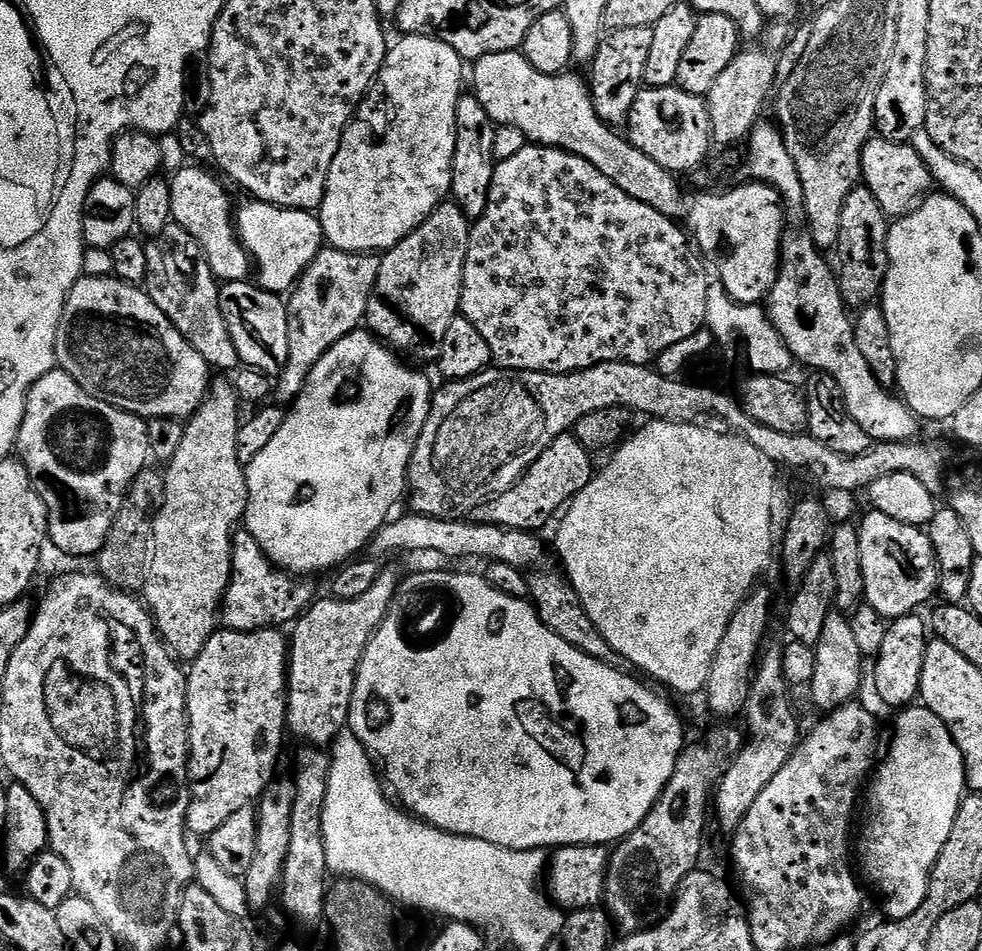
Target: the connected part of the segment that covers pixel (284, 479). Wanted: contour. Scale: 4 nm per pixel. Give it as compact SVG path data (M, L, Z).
M357 330L344 336L340 341L325 354L320 361L312 368L312 373L308 379L308 384L301 390L300 395L296 397L294 403L291 405L290 411L285 415L284 421L282 422L282 430L278 430L278 434L274 434L274 439L270 441L266 446L266 450L262 450L262 454L258 454L258 458L254 458L246 466L246 475L248 478L248 505L244 511L244 518L242 521L243 527L247 530L251 536L256 539L258 546L262 546L262 550L268 557L271 558L272 563L277 568L281 568L286 573L291 574L296 578L312 578L315 572L328 572L331 573L333 570L339 569L341 566L357 559L361 555L360 552L363 548L367 549L372 543L372 539L378 534L378 530L384 524L387 524L390 517L393 515L392 507L399 502L400 499L405 499L406 496L406 485L408 483L408 465L412 463L412 455L414 454L414 446L416 445L417 438L422 434L422 426L426 426L426 418L430 414L430 406L432 405L432 397L434 395L434 384L431 384L426 377L420 372L415 372L412 368L407 368L406 365L400 364L401 357L397 355L393 349L389 348L383 340L377 338L371 331L368 330Z

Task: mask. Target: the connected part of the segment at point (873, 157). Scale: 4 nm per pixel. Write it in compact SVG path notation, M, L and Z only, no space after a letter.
M869 138L864 144L860 176L863 187L868 188L874 198L878 198L878 206L882 206L882 210L890 218L909 216L934 188L926 162L918 158L911 143L895 144L883 138Z

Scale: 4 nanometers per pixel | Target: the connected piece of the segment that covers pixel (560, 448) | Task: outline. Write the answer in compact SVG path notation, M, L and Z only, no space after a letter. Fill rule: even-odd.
M565 434L554 438L554 442L550 442L550 446L546 451L524 471L524 475L521 476L516 484L507 488L500 495L492 497L487 504L480 504L471 512L471 523L493 524L499 528L513 528L514 530L522 530L523 532L531 532L533 534L539 533L541 531L539 528L546 527L551 522L552 515L556 511L559 513L561 509L571 504L572 499L592 481L594 475L592 460L594 460L593 453L587 452L582 446L582 442L578 442L575 434Z

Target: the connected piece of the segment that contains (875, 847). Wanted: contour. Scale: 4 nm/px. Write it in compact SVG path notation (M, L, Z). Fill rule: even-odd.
M923 706L905 707L897 716L900 717L892 732L892 745L885 756L883 753L878 771L870 780L872 789L866 792L868 817L864 820L864 833L858 836L859 867L862 872L864 867L873 886L884 895L888 920L907 918L922 906L922 898L926 898L930 886L932 867L938 862L938 854L942 854L942 846L946 846L946 838L950 838L950 830L954 830L954 818L958 818L960 801L966 795L964 759L942 718Z

